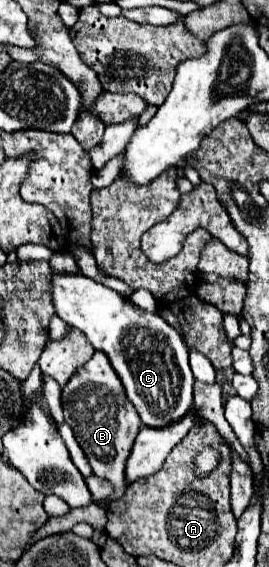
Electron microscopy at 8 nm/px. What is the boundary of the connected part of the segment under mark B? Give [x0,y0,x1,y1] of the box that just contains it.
[62,352,142,498]

